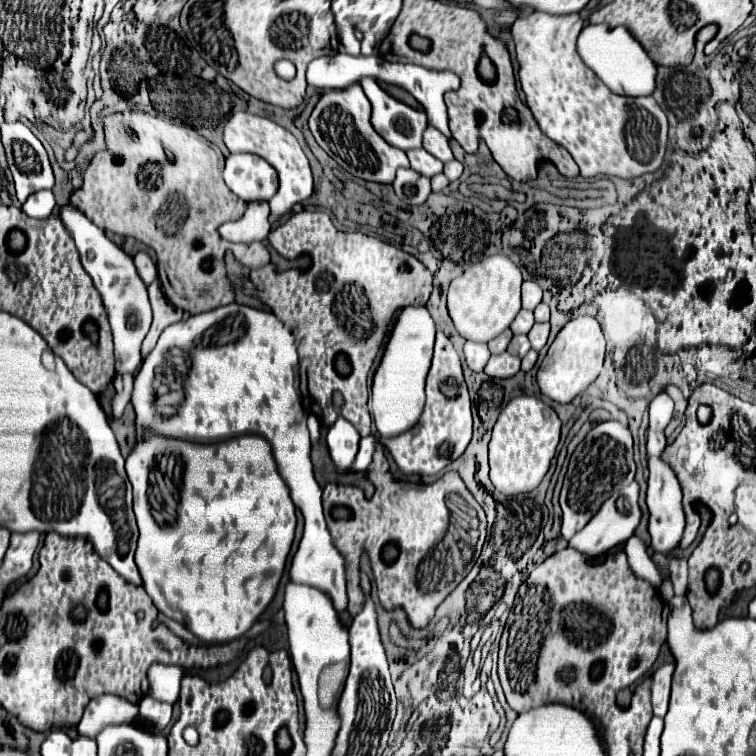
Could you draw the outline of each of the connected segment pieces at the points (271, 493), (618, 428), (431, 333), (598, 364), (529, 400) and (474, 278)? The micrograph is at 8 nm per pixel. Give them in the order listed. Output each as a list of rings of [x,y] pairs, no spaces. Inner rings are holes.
[[[147,432],[145,438],[139,438],[139,434],[135,434],[135,444],[133,444],[133,448],[131,448],[129,456],[127,456],[125,468],[127,468],[129,482],[133,484],[133,510],[135,510],[137,526],[139,526],[139,546],[137,546],[137,552],[135,552],[135,564],[139,568],[139,574],[141,574],[141,580],[143,580],[143,588],[149,594],[149,598],[153,600],[155,608],[161,614],[165,614],[167,618],[173,618],[173,620],[181,622],[201,642],[221,644],[221,642],[231,642],[235,638],[241,638],[253,626],[253,622],[263,614],[263,610],[269,606],[269,602],[273,600],[273,596],[277,592],[277,586],[279,586],[279,580],[281,580],[283,570],[285,570],[285,562],[287,562],[287,554],[289,554],[291,544],[293,544],[293,536],[295,536],[295,506],[291,502],[287,484],[283,482],[283,478],[277,472],[277,466],[275,466],[269,442],[263,436],[257,436],[257,434],[243,434],[243,436],[235,436],[231,440],[213,442],[213,444],[187,442],[187,440],[179,440],[179,438],[157,434],[157,432],[155,434]],[[157,456],[163,456],[163,458],[167,456],[167,460],[175,462],[173,470],[167,468],[167,478],[181,478],[179,488],[175,488],[175,490],[171,488],[171,496],[177,494],[175,508],[169,510],[167,502],[165,502],[165,514],[159,514],[159,516],[153,514],[153,506],[151,506],[149,494],[147,494],[149,492],[151,464],[153,464],[153,460]]]
[[[607,420],[597,424],[587,438],[577,446],[569,460],[569,468],[565,474],[563,490],[561,490],[561,508],[563,508],[563,538],[571,538],[579,532],[601,508],[601,504],[613,496],[615,492],[623,490],[633,482],[635,476],[635,462],[633,462],[633,438],[629,428],[619,424],[617,420]]]
[[[425,306],[405,308],[397,318],[383,360],[373,378],[369,412],[383,438],[393,438],[397,434],[403,434],[405,430],[417,424],[425,406],[425,376],[431,366],[433,342],[435,342],[435,322],[427,312],[427,308]]]
[[[591,316],[569,320],[561,328],[553,344],[549,346],[547,356],[541,362],[541,368],[537,372],[537,382],[541,392],[559,404],[569,404],[599,376],[603,368],[603,358],[605,358],[605,338],[599,322]]]
[[[523,394],[513,398],[501,410],[489,444],[489,466],[493,486],[509,496],[535,490],[549,470],[549,464],[559,444],[559,434],[561,420],[551,406],[547,406],[535,396]]]
[[[487,256],[471,264],[449,286],[447,294],[449,316],[457,332],[473,342],[489,342],[511,326],[521,310],[521,272],[507,256]]]

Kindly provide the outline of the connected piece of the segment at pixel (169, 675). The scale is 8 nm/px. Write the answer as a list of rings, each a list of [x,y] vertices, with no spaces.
[[[153,664],[149,668],[149,694],[155,700],[173,704],[179,698],[179,682],[183,678],[183,668]]]

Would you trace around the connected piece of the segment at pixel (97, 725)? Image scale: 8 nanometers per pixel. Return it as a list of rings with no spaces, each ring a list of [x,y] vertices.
[[[103,694],[89,702],[77,728],[79,728],[79,734],[95,738],[105,726],[133,722],[137,714],[139,714],[137,704],[131,704],[129,700],[123,700],[117,696]]]

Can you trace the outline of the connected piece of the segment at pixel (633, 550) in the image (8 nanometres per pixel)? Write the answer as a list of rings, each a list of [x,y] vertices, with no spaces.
[[[633,536],[627,540],[625,552],[629,558],[629,566],[637,574],[637,578],[645,578],[645,580],[653,582],[653,586],[661,586],[663,576],[657,570],[657,566],[651,562],[647,546],[643,544],[643,540],[639,536]]]

